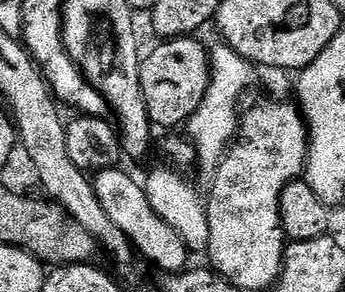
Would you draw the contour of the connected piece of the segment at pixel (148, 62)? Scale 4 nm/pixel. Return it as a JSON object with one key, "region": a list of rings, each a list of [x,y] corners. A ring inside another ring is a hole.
{"region":[[[195,36],[173,37],[159,42],[157,49],[147,50],[146,56],[140,62],[142,75],[142,96],[146,98],[146,111],[150,111],[153,126],[172,129],[175,125],[183,126],[198,111],[202,99],[206,99],[206,91],[210,87],[212,78],[212,62],[210,60],[209,46],[196,41]]]}

